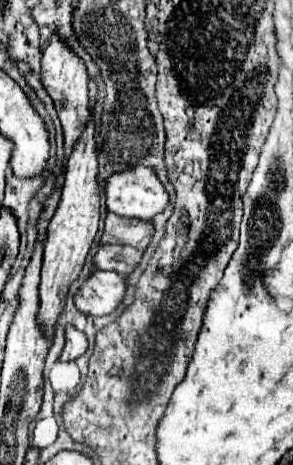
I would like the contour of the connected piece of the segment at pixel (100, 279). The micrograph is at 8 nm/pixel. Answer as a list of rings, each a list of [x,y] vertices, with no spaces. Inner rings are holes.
[[[93,272],[73,296],[75,308],[87,316],[105,316],[123,302],[125,278],[115,272]]]

